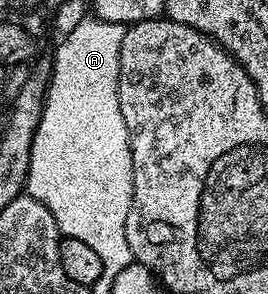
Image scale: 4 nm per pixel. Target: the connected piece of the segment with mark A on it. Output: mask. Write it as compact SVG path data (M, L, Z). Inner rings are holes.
M88 16L80 20L74 31L61 39L58 51L52 57L50 85L46 87L46 103L42 105L40 124L32 140L30 167L25 193L40 200L52 212L59 230L80 244L88 244L100 256L107 275L120 274L134 262L134 253L128 248L126 221L134 203L134 173L130 133L124 124L118 99L120 80L120 48L124 44L127 27Z

